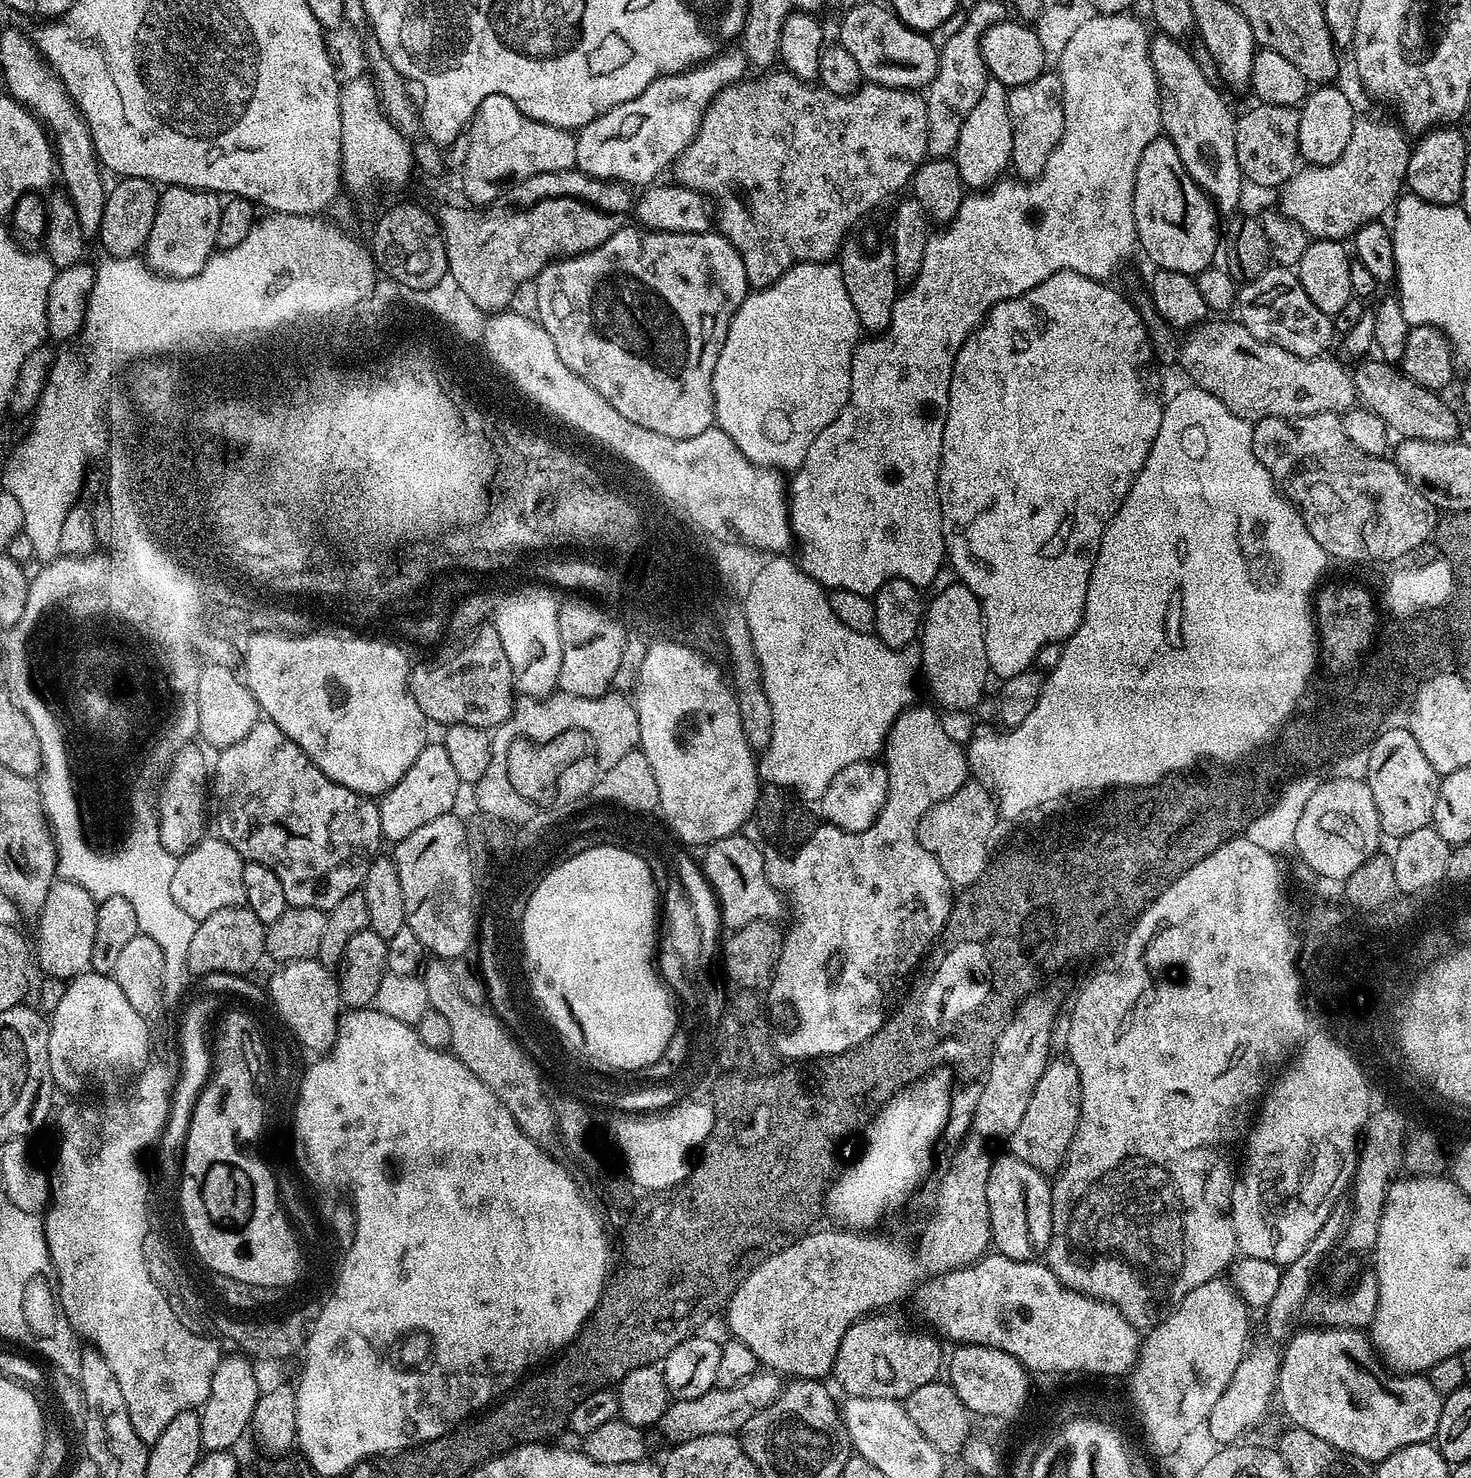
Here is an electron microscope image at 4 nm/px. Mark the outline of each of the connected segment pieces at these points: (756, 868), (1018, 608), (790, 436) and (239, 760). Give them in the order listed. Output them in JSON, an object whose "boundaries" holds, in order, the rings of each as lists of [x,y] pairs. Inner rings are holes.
{"boundaries":[[[[743,834],[727,836],[721,840],[713,840],[703,849],[704,864],[702,871],[716,893],[720,905],[720,914],[725,925],[735,930],[755,920],[775,921],[780,912],[781,893],[768,881],[764,872],[763,851],[759,852],[757,841],[748,840]]],[[[1077,272],[1050,274],[1046,282],[1023,292],[1018,298],[995,304],[984,317],[983,324],[968,335],[954,362],[940,459],[940,509],[944,546],[950,564],[952,560],[953,570],[960,575],[957,577],[980,599],[988,670],[993,677],[1000,676],[1001,681],[1031,669],[1045,646],[1059,645],[1078,630],[1080,619],[1084,617],[1086,590],[1102,534],[1142,470],[1154,446],[1154,438],[1158,438],[1158,426],[1162,426],[1165,401],[1160,400],[1160,388],[1152,373],[1154,357],[1152,343],[1148,341],[1148,329],[1140,321],[1135,303],[1108,286],[1107,283],[1091,280]]],[[[835,263],[797,264],[781,280],[774,281],[768,288],[749,291],[748,297],[742,301],[736,313],[732,315],[726,342],[722,346],[722,354],[718,354],[718,362],[714,366],[712,393],[716,407],[715,423],[730,437],[734,446],[750,462],[760,464],[764,468],[777,470],[799,468],[806,458],[806,450],[810,450],[814,438],[818,438],[818,434],[822,430],[826,430],[826,426],[830,426],[830,422],[834,422],[834,418],[838,418],[838,414],[844,409],[852,385],[852,354],[858,347],[856,335],[861,335],[861,332],[860,323],[854,314],[854,302],[850,302],[850,294],[846,294],[846,286],[840,277],[840,269]]],[[[262,718],[242,738],[242,742],[234,742],[234,746],[226,746],[219,749],[216,760],[216,773],[214,771],[210,776],[210,800],[216,803],[216,828],[219,839],[226,841],[234,850],[238,850],[240,857],[246,862],[261,864],[270,870],[274,870],[278,883],[282,885],[282,891],[286,894],[286,902],[294,908],[317,908],[324,913],[328,913],[334,906],[338,906],[338,901],[346,898],[346,894],[357,891],[363,885],[369,866],[376,859],[381,851],[382,837],[380,835],[380,806],[373,797],[366,796],[362,793],[356,793],[346,786],[339,785],[338,782],[332,781],[310,762],[310,758],[290,739],[274,721]]]]}

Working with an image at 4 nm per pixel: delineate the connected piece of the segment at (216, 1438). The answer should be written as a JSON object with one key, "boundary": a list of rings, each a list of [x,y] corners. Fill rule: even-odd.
{"boundary":[[[221,1355],[214,1370],[214,1378],[210,1382],[210,1394],[199,1409],[202,1449],[208,1452],[227,1452],[235,1449],[234,1446],[243,1438],[244,1431],[249,1431],[256,1403],[262,1393],[262,1385],[256,1381],[256,1372],[252,1369],[253,1361],[247,1355],[235,1355]]]}

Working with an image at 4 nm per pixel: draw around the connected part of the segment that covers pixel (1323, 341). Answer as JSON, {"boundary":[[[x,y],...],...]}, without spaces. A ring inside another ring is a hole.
{"boundary":[[[1273,266],[1266,269],[1258,278],[1247,281],[1238,292],[1239,308],[1239,323],[1244,324],[1246,330],[1250,330],[1250,334],[1254,334],[1254,338],[1262,342],[1282,346],[1282,350],[1290,350],[1290,354],[1298,354],[1302,358],[1322,356],[1329,351],[1328,347],[1332,344],[1332,336],[1334,337],[1333,317],[1322,314],[1322,310],[1318,310],[1318,306],[1310,302],[1306,290],[1302,290],[1299,275],[1291,267]]]}

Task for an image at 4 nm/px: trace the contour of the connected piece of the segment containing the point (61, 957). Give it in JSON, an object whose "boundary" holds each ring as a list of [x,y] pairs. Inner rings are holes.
{"boundary":[[[60,880],[53,883],[38,917],[40,925],[36,928],[36,940],[34,936],[34,960],[40,963],[40,972],[44,976],[67,982],[89,971],[97,903],[96,897],[74,882]]]}

